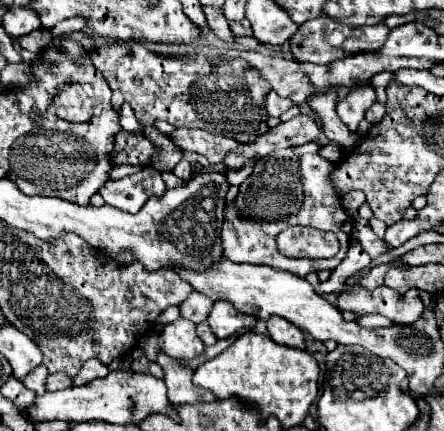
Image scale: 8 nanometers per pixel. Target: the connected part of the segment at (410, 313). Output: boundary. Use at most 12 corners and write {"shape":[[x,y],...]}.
{"shape":[[354,284],[337,297],[341,311],[379,313],[413,325],[423,313],[415,289],[405,297],[387,285]]}

